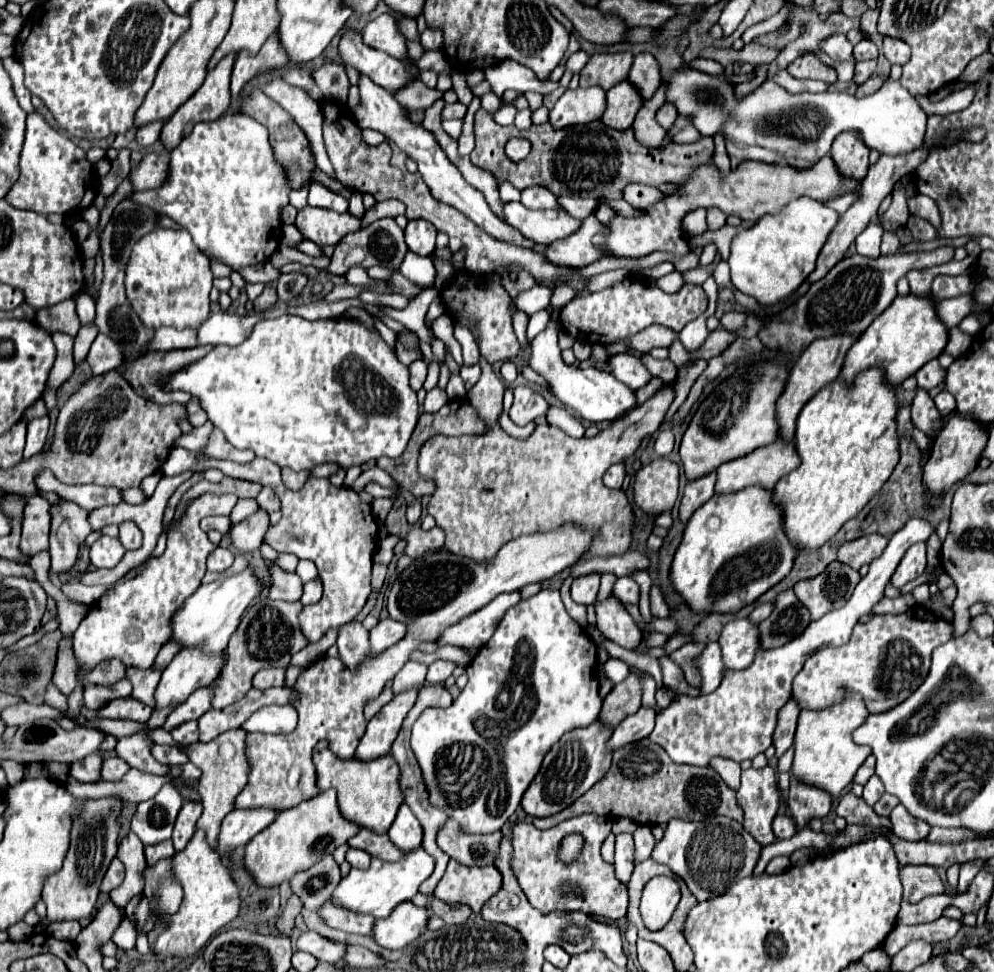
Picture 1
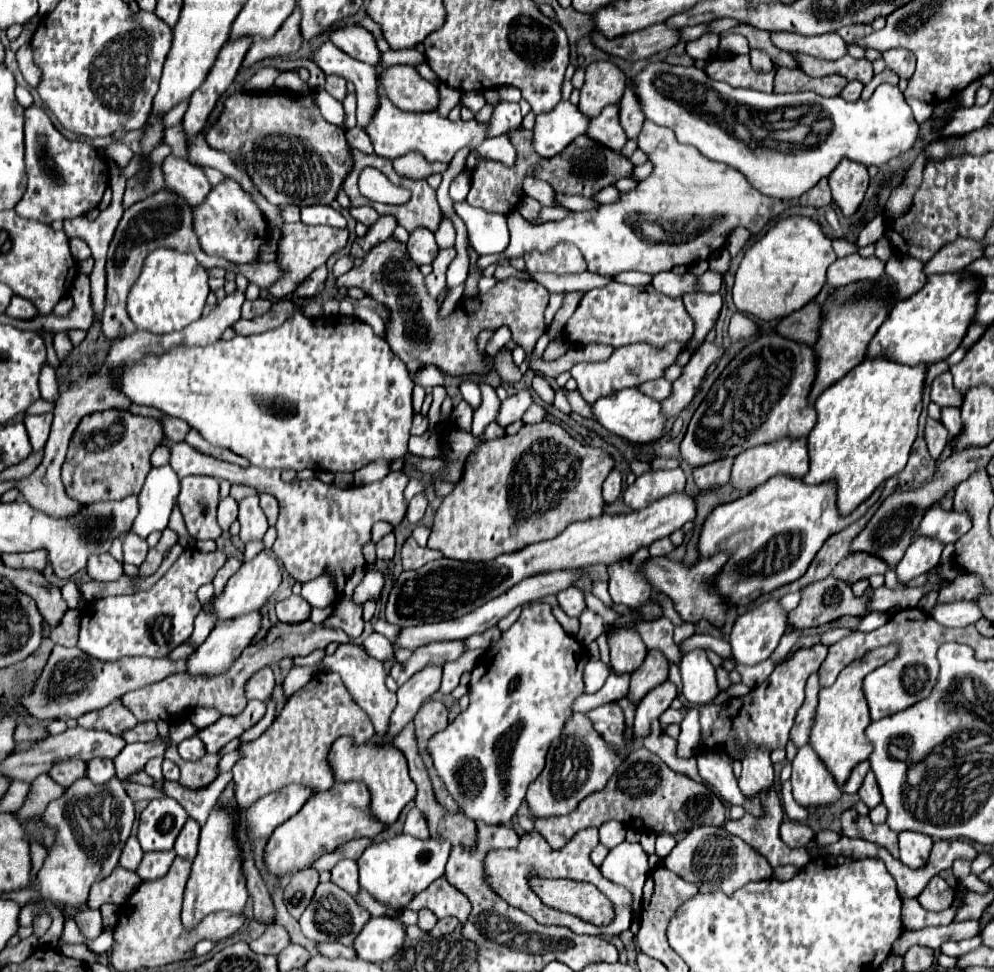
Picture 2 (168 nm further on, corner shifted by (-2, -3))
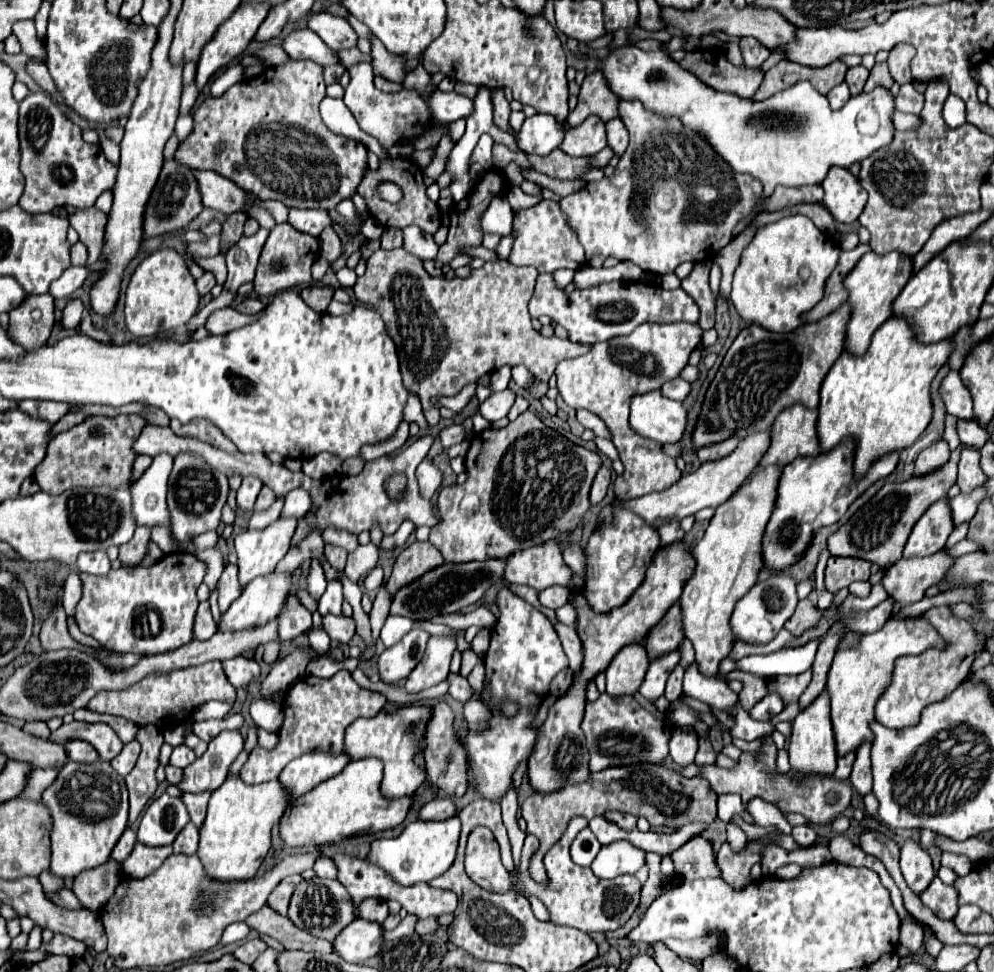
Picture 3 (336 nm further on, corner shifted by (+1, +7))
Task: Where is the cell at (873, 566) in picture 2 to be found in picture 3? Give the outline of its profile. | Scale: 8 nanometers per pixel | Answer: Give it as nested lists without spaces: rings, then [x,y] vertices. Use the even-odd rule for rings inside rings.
[[[828,558],[826,564],[826,588],[836,594],[840,588],[846,588],[854,580],[870,578],[872,562],[862,558]]]

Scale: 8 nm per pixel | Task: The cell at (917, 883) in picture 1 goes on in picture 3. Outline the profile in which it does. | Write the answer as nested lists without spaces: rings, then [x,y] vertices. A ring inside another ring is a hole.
[[[938,876],[930,882],[926,892],[920,894],[920,900],[940,918],[952,920],[958,912],[958,902],[956,902],[956,892],[952,886],[944,884]]]

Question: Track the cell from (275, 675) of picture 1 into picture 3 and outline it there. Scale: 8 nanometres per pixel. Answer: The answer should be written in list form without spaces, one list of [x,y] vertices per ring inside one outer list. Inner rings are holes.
[[[238,656],[232,660],[226,660],[226,676],[236,688],[244,688],[250,682],[260,678],[260,664],[254,658]]]

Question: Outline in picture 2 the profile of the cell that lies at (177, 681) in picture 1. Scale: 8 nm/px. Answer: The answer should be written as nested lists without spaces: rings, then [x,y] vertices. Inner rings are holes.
[[[261,612],[243,614],[233,622],[221,622],[215,626],[207,640],[187,658],[189,674],[221,674],[225,672],[237,656],[251,644],[251,640],[261,630]]]

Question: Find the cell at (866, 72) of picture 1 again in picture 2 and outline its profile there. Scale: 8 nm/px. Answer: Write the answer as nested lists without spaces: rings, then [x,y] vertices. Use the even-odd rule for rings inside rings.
[[[853,80],[853,82],[849,82],[843,90],[841,90],[841,98],[845,98],[847,102],[857,102],[857,98],[861,98],[861,90],[863,90],[863,84],[861,82],[857,82],[857,80]]]

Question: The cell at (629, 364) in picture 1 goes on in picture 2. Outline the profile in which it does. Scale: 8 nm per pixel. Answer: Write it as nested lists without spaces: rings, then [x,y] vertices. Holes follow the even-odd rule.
[[[659,378],[659,380],[651,380],[651,382],[641,384],[639,390],[641,390],[643,394],[655,398],[657,402],[661,402],[661,400],[669,398],[669,394],[671,394],[671,390],[673,390],[673,384],[671,384],[669,380],[665,380],[665,378]]]

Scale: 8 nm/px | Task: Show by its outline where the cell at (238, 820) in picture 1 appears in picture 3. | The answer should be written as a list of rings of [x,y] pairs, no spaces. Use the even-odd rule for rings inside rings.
[[[316,750],[308,752],[296,760],[292,760],[278,776],[280,784],[286,788],[290,800],[310,792],[320,782],[328,780],[330,776],[338,774],[348,764],[346,754],[330,756],[328,752]]]

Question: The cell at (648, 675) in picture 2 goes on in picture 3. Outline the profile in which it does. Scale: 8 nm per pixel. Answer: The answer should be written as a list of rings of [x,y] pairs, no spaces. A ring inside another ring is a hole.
[[[676,602],[666,612],[666,616],[648,632],[648,636],[646,636],[648,658],[656,660],[664,654],[674,652],[678,648],[678,644],[682,642],[682,638],[684,638],[684,632],[682,632],[682,624],[680,624],[680,606]]]

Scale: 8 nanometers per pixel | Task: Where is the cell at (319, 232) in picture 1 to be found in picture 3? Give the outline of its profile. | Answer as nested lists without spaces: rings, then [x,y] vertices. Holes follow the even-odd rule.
[[[288,222],[276,224],[270,230],[270,236],[264,244],[260,264],[256,270],[256,278],[254,278],[254,290],[258,292],[258,296],[274,296],[294,286],[310,286],[312,284],[310,266],[318,258],[318,252],[320,252],[320,240],[316,236],[298,232]]]

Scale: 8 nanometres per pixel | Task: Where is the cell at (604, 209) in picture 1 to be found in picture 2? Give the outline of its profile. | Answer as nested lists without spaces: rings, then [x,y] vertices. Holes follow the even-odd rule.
[[[543,206],[539,216],[532,221],[533,224],[540,224],[544,223],[546,221],[551,220],[561,220],[565,216],[571,214],[573,212],[565,209],[565,208],[559,208],[559,207],[546,207]]]

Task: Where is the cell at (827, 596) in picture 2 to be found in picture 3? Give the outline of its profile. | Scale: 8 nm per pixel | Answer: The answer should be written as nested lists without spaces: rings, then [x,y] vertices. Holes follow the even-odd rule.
[[[804,598],[804,600],[798,602],[796,612],[794,612],[792,618],[784,624],[784,628],[790,630],[792,634],[800,636],[804,630],[808,630],[808,628],[812,628],[814,624],[818,624],[818,620],[824,616],[824,612],[826,612],[826,610],[816,608],[808,598]]]

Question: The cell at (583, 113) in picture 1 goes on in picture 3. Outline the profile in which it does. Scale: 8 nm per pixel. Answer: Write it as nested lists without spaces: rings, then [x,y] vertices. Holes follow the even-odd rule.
[[[534,114],[524,120],[516,144],[522,152],[548,156],[562,144],[568,128],[568,122],[560,122],[552,114]]]

